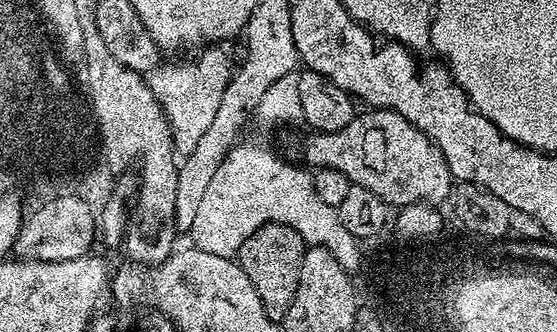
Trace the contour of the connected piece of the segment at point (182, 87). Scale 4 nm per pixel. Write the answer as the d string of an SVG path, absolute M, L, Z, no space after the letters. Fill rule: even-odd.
M210 46L203 49L198 68L176 68L166 63L160 70L154 70L146 81L150 92L162 106L172 130L173 149L181 157L189 156L198 146L199 139L214 122L215 111L221 105L222 94L231 80L232 65L221 47Z

